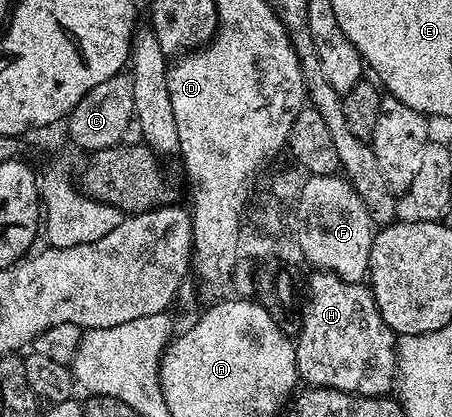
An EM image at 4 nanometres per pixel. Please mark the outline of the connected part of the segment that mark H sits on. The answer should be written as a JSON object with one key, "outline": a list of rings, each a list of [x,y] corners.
{"outline":[[[324,270],[312,273],[307,282],[307,307],[303,310],[303,335],[297,338],[297,361],[304,383],[328,386],[346,394],[366,394],[369,398],[387,396],[397,382],[397,336],[381,320],[370,285],[346,282]]]}

